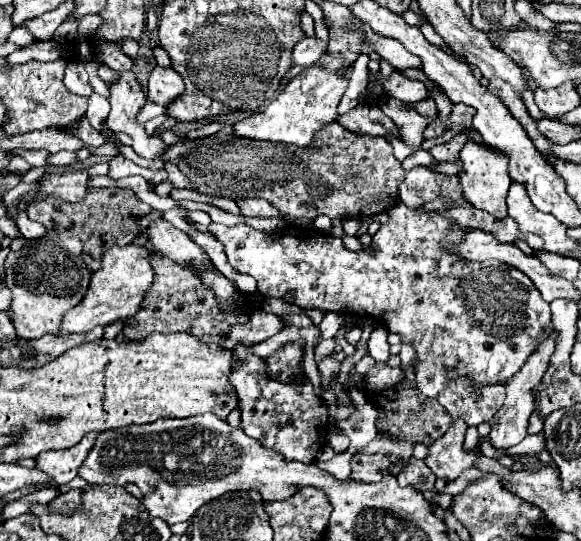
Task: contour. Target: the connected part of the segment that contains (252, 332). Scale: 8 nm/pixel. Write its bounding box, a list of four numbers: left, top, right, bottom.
[222,309,282,349]

